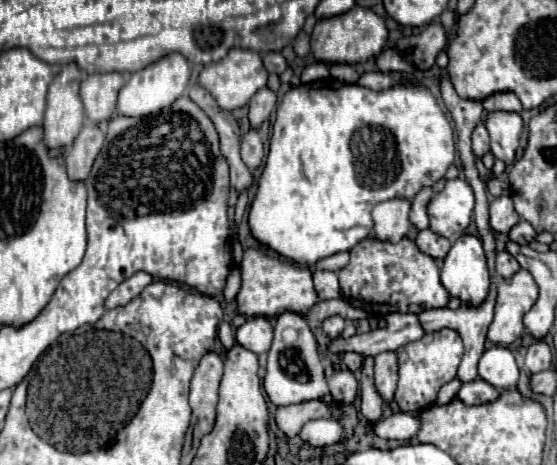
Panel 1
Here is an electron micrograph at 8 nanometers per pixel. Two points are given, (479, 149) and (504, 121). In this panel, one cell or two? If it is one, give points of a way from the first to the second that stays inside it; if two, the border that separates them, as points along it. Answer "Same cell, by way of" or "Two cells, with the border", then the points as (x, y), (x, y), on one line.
Two cells, with the border (483, 120), (485, 123), (485, 128), (487, 129), (487, 132), (490, 136), (490, 151)

